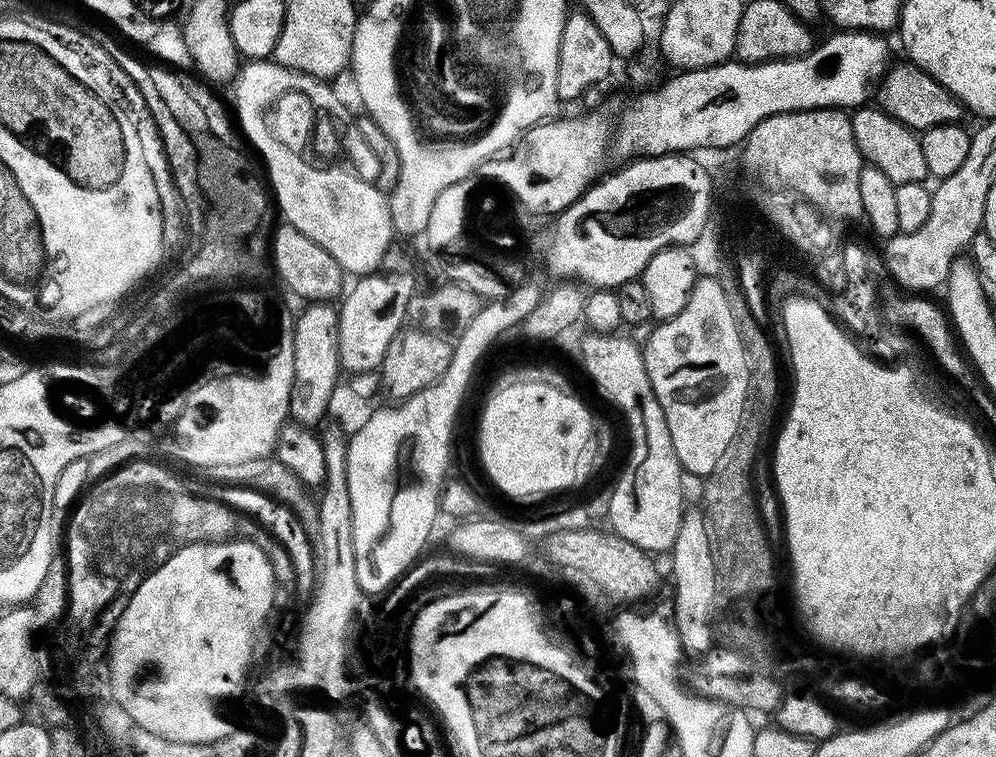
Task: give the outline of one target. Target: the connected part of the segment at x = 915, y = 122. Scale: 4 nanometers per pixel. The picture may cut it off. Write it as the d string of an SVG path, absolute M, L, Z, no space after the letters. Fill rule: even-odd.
M899 51L887 54L886 62L879 68L864 98L868 103L865 105L905 130L920 128L921 133L926 133L934 126L960 124L963 116L966 116L966 109L959 98L950 94L946 86L942 86L926 70L922 70L922 66L913 62L907 51Z

